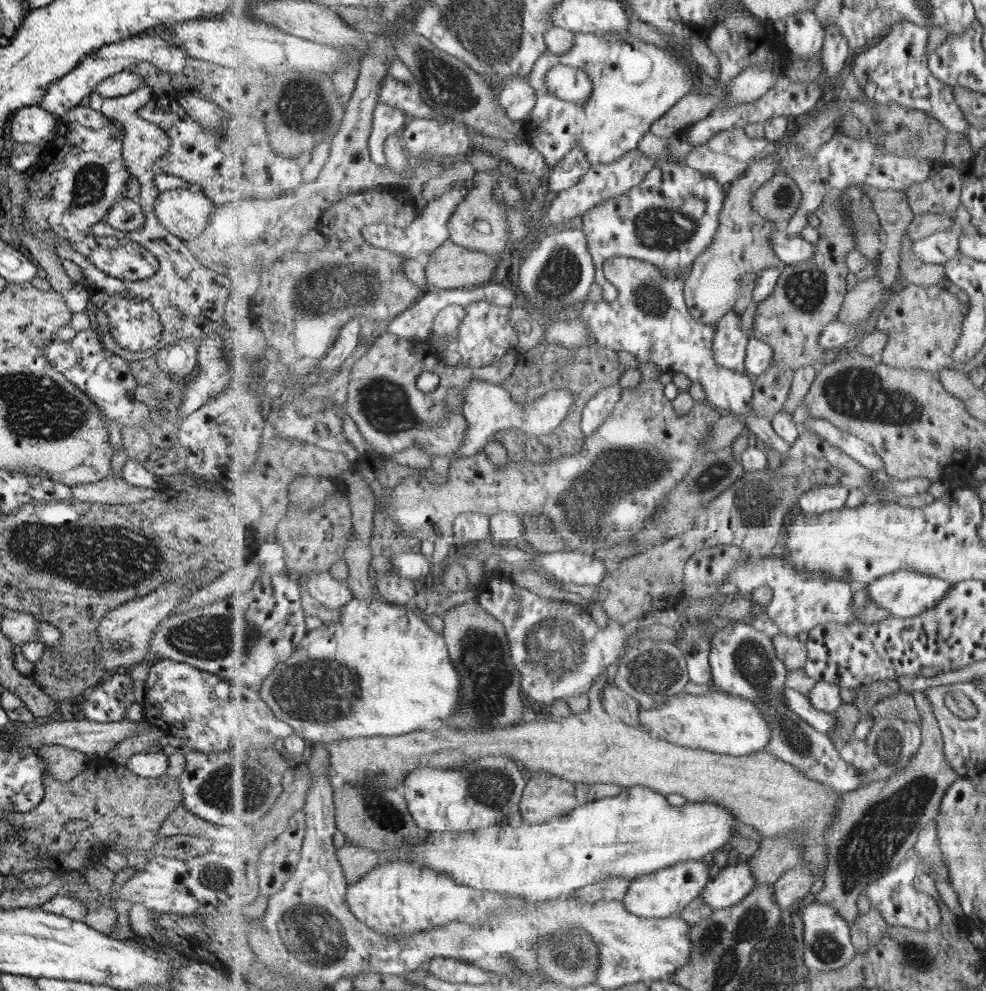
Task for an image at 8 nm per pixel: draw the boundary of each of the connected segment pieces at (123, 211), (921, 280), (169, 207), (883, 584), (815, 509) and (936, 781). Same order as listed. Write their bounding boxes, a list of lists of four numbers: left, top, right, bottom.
[[104,196,144,232],[897,231,945,286],[153,187,215,242],[867,571,954,618],[799,486,849,515],[817,691,960,927]]

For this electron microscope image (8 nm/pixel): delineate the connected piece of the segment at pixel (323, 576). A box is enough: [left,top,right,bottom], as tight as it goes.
[307,571,355,610]

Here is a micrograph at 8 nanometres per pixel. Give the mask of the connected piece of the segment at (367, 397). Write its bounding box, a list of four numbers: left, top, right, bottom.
[345,332,517,462]

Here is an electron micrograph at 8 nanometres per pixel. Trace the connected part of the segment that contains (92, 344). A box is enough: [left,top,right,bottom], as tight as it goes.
[43,327,159,428]

